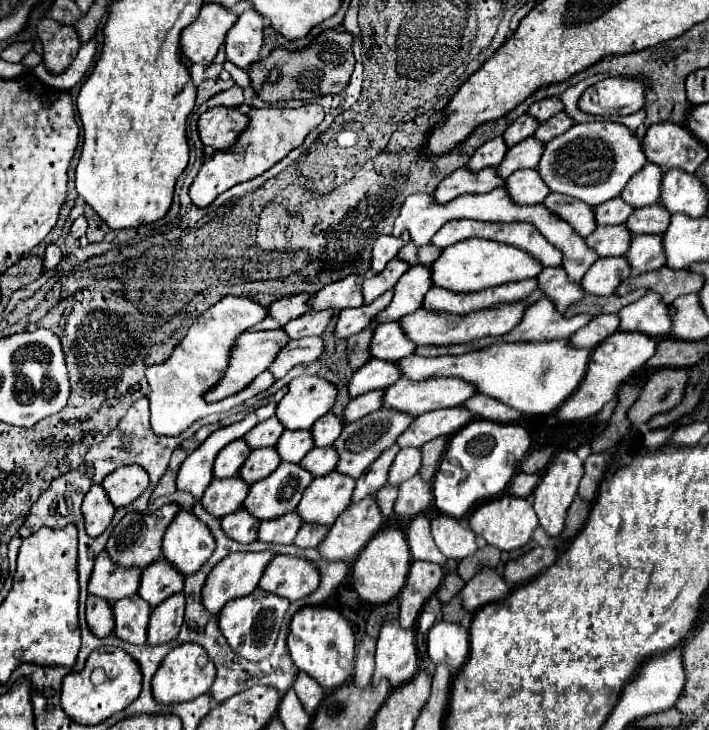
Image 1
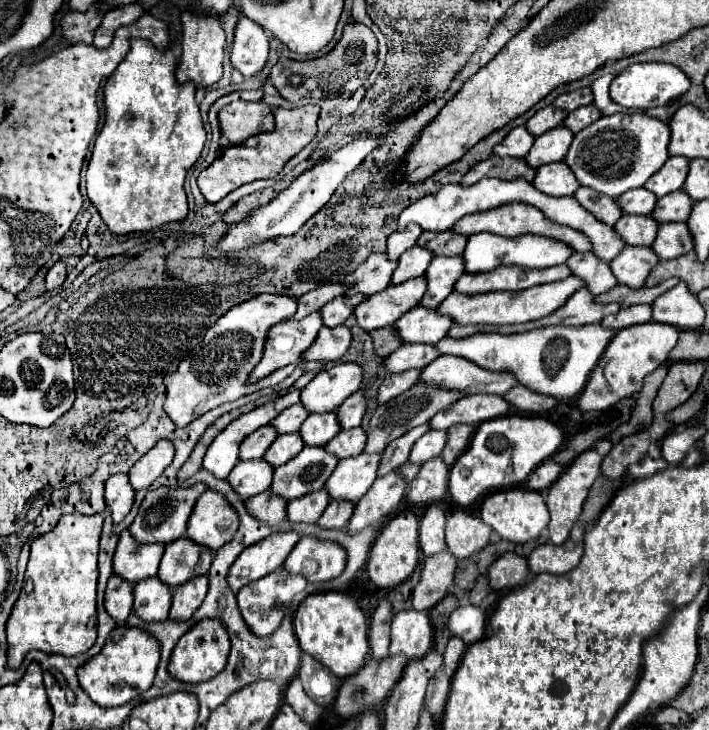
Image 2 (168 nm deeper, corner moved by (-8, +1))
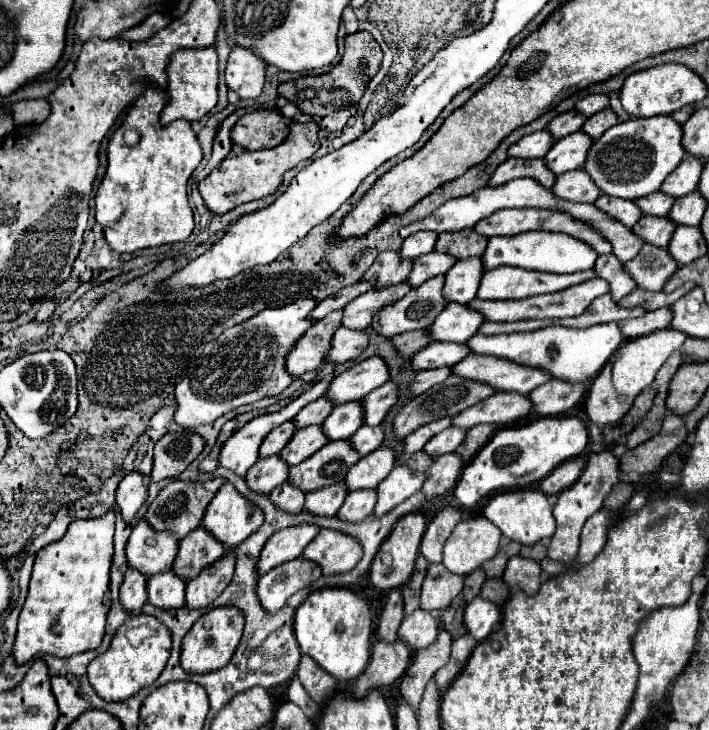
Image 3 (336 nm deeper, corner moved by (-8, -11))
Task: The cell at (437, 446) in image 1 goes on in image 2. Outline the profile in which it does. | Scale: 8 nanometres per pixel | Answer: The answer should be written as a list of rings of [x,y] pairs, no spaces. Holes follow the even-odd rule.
[[[456,424],[454,428],[448,430],[448,444],[444,446],[444,462],[446,464],[454,464],[456,458],[466,450],[470,438],[474,434],[474,426],[472,424]]]

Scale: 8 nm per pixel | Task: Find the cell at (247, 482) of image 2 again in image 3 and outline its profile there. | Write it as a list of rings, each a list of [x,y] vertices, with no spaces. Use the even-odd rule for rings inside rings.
[[[270,456],[270,458],[260,458],[246,474],[248,488],[256,494],[268,496],[272,488],[278,484],[284,484],[288,480],[288,464],[280,456]]]

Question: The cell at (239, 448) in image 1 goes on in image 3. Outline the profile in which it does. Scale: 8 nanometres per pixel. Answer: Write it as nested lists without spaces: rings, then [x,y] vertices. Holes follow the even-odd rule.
[[[284,422],[282,426],[274,428],[262,442],[260,446],[260,458],[268,458],[268,456],[276,456],[292,438],[294,434],[294,424],[292,422]]]

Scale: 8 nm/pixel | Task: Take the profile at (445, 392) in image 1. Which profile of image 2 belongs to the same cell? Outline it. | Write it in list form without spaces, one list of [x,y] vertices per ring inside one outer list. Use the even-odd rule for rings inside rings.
[[[438,356],[422,370],[420,382],[460,388],[466,394],[504,394],[518,384],[512,372],[492,372],[460,356]]]

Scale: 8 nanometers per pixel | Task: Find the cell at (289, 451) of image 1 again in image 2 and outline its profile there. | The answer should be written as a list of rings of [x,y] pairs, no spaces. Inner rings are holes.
[[[336,410],[324,412],[324,414],[310,414],[308,420],[300,426],[300,434],[304,438],[306,446],[324,446],[332,436],[340,432],[340,422]]]

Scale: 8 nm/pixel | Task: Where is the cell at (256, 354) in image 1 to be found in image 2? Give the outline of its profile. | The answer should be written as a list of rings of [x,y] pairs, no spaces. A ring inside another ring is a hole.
[[[312,312],[310,316],[304,316],[302,320],[276,324],[276,328],[268,332],[268,344],[266,344],[260,364],[252,372],[252,380],[260,380],[282,366],[298,364],[302,354],[316,340],[318,330],[322,326],[324,324],[322,324],[320,312]]]

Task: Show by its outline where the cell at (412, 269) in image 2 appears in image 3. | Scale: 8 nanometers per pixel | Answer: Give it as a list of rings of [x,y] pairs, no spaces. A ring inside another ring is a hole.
[[[430,252],[430,254],[418,256],[414,260],[414,266],[412,266],[412,272],[410,272],[406,284],[410,288],[416,288],[422,282],[426,282],[426,280],[430,280],[430,278],[434,278],[438,274],[446,274],[454,266],[454,262],[456,262],[454,256],[438,254],[438,252]]]

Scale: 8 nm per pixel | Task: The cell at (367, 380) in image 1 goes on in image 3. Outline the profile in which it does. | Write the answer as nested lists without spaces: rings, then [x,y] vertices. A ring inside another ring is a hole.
[[[434,342],[428,344],[426,348],[418,350],[412,356],[412,370],[430,370],[430,368],[442,368],[442,366],[454,366],[462,358],[466,358],[470,350],[464,344],[454,344],[454,342]]]

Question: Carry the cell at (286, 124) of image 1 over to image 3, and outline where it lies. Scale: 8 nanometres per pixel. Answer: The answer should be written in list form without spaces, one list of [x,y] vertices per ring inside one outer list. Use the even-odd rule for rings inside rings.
[[[290,122],[290,134],[282,144],[268,148],[268,150],[256,150],[256,152],[244,150],[236,156],[224,158],[222,164],[216,166],[212,170],[212,174],[198,184],[200,196],[204,198],[204,204],[208,206],[208,210],[214,214],[226,214],[228,210],[232,210],[244,202],[274,194],[278,190],[278,186],[282,184],[284,172],[298,166],[300,162],[310,160],[314,156],[314,152],[320,148],[318,130],[320,128],[316,122],[306,122],[306,124]]]

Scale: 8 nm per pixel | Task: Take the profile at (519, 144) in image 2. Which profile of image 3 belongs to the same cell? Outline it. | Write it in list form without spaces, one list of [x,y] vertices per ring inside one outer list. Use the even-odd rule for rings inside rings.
[[[540,130],[534,134],[528,134],[524,138],[520,138],[516,144],[512,144],[512,148],[508,150],[510,158],[524,158],[524,160],[532,160],[532,158],[544,158],[544,154],[548,152],[548,148],[554,144],[554,138],[550,136],[548,130]]]

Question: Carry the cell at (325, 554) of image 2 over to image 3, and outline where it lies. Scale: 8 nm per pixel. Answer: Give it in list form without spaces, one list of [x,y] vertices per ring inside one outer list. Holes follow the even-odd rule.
[[[320,530],[318,536],[306,546],[302,558],[322,568],[322,576],[350,572],[362,556],[360,544],[346,534],[334,530]]]

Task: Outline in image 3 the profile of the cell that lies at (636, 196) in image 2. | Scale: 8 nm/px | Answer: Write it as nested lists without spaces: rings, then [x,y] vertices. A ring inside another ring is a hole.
[[[656,192],[652,196],[642,196],[640,200],[636,200],[636,206],[646,216],[666,216],[668,210],[672,208],[672,204],[674,204],[674,198],[662,194],[662,192]]]

